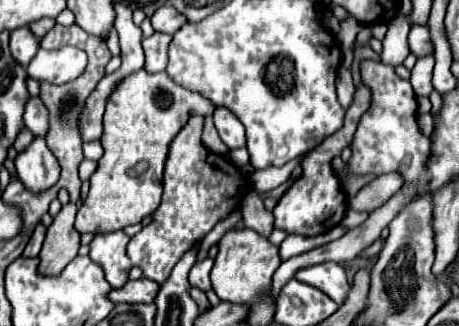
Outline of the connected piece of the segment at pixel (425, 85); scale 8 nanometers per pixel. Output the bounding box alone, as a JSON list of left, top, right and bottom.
[410,56,434,96]

